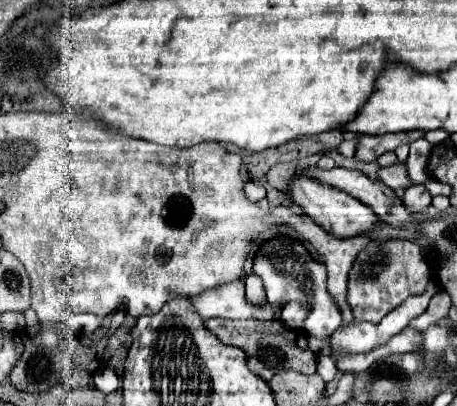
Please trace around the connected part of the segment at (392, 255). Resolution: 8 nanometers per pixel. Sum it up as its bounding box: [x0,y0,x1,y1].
[348,241,428,323]

